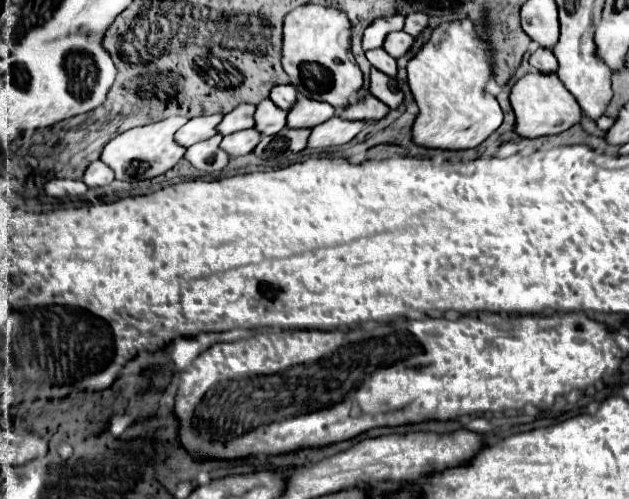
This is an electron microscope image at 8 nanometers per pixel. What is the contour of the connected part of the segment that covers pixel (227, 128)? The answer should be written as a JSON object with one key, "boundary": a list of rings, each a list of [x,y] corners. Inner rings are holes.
{"boundary":[[[238,105],[228,115],[224,115],[224,119],[220,121],[220,125],[216,127],[218,133],[230,135],[230,133],[236,133],[236,131],[254,127],[254,119],[252,119],[254,109],[256,109],[254,105]]]}

